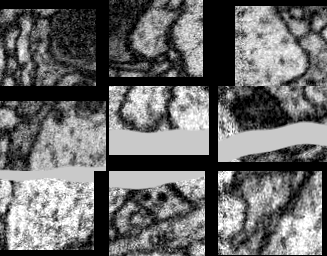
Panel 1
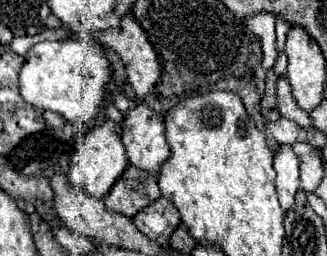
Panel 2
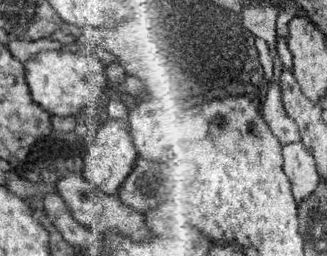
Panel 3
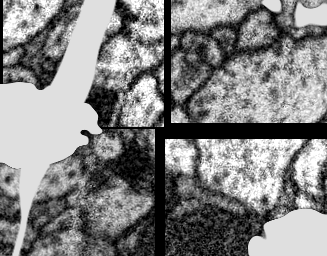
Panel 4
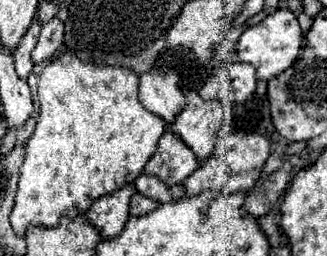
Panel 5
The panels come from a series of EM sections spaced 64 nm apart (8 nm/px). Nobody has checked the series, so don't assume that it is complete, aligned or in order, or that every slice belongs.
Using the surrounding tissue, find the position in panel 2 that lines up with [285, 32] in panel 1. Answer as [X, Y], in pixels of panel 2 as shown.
[39, 50]

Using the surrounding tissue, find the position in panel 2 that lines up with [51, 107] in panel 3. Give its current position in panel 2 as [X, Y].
[44, 100]

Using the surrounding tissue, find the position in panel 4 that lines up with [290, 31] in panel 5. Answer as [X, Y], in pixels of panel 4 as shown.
[3, 182]

